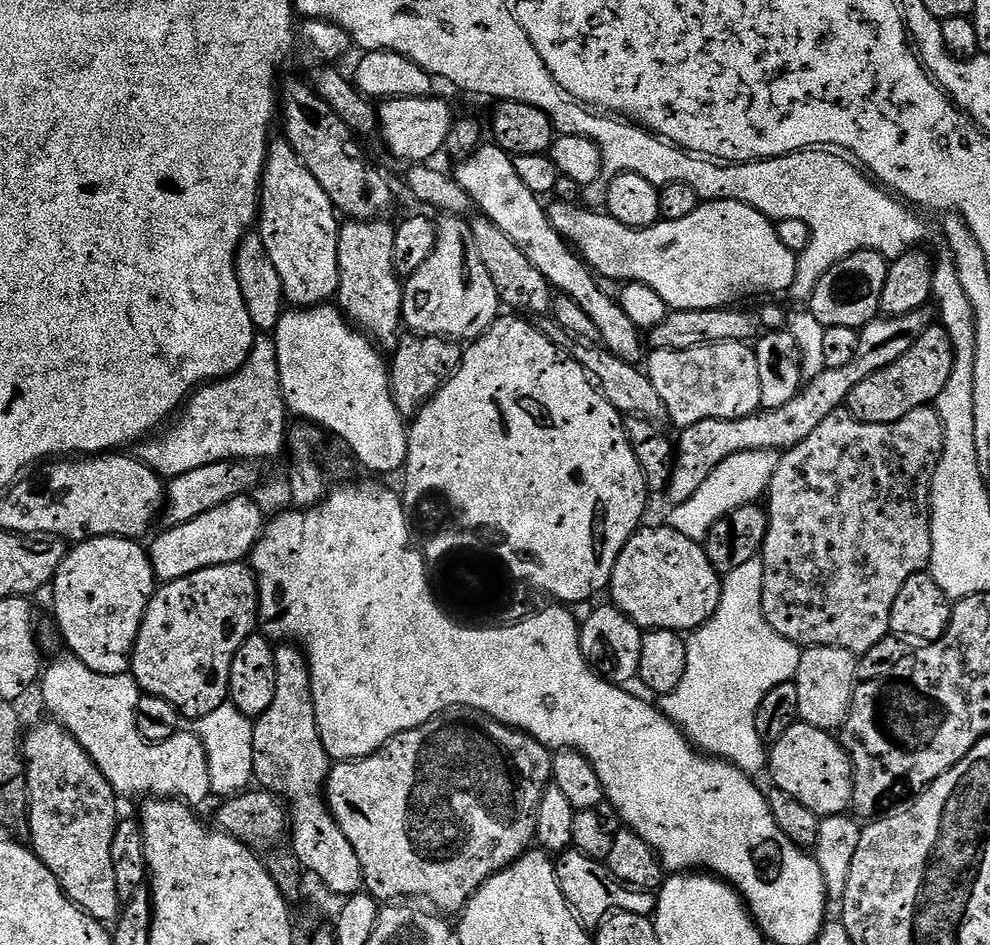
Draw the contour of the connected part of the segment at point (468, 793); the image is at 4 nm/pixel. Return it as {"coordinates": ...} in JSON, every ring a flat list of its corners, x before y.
{"coordinates":[[457,708,428,720,422,726,400,732,392,740,386,741,374,754,363,756,360,760,341,760,333,763,326,785,328,809,332,811,332,817,336,819,338,826,342,826,342,834,346,834,350,846,354,846,358,862,362,862,364,888,368,895,381,902,400,902,403,901,400,900,403,896,425,896,437,913,463,912,468,900,495,872,509,868,518,857,533,847,538,802,542,802,542,794,550,786,552,757,553,753,528,733,492,720,482,712,473,712,471,708]]}

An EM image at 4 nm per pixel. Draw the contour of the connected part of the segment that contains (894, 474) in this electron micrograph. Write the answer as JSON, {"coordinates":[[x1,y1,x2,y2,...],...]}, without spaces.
{"coordinates":[[842,407,830,414,830,418,826,418,826,422,822,422,822,426,818,426,810,438,787,449,780,456,766,493,768,533,762,549,762,610,766,614,766,622,770,622,770,626,782,634,782,638,800,645,801,649,841,648,857,654,866,654,883,640,889,639,892,631,890,610,894,610,894,598,898,598,898,590,902,590,906,578,925,571,932,562,932,479,934,470,938,470,943,449,944,427,935,407,910,410,906,418,893,424,867,424,852,415,847,407]]}

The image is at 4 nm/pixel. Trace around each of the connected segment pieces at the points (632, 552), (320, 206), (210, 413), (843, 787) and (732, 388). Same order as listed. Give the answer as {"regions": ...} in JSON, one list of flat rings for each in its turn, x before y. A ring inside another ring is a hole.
{"regions":[[[644,526,628,539,622,554,618,554,618,562,612,571,611,603,621,608,642,630,661,628,691,634,712,617,714,610,718,610,721,583,721,573,717,572,708,555,704,553,703,543,686,538,686,534,678,534,678,530,671,526,665,528]],[[285,138,273,139,268,146,268,157,264,163,264,173,260,179,260,210,258,213,258,234,262,238,262,246,266,246,266,254,270,254,270,262,274,262,274,270,278,270,278,278,282,278,282,286,284,287,284,299,289,305,295,306,297,309,312,308,316,305,327,304,335,297,336,292,340,289,340,271,338,270,338,238,340,237,341,217,338,215,336,207,330,202,330,194,326,194,326,190,322,190,322,186,318,183,318,178,314,178,314,174,310,174,310,170,306,170,306,166,302,162,302,158,298,158,298,154,294,154,294,150,290,146,290,142]],[[260,334,255,337,252,352,244,365,233,376,213,380,211,384,197,388,188,397,174,423,168,426,173,428,165,427,159,434,145,439,139,445,141,448,140,452,138,451,138,458,162,478,181,476,189,470,198,470,198,466,210,466,210,462,223,460,261,462,260,460,266,459,267,456,276,456,280,450,282,452,285,449,286,437,289,435,288,419,290,413,285,407,283,390,280,388,278,350,275,349,275,341,271,335]],[[797,722,770,745,766,772,772,775,771,783,786,794,798,798,802,806,814,810,818,817,845,815,852,802,852,759,832,732,824,732,803,722]],[[718,342,694,346,694,350,655,349,647,357,646,371,658,398,668,411,668,420,683,430,703,420,746,418,761,411,758,358,747,343]]]}

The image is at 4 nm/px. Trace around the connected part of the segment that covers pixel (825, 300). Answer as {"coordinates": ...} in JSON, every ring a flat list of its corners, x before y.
{"coordinates":[[862,250,842,258,818,282,812,291,810,311,825,328,830,326,850,326,861,329,865,324,881,315,882,290,886,286,889,260,882,254]]}

